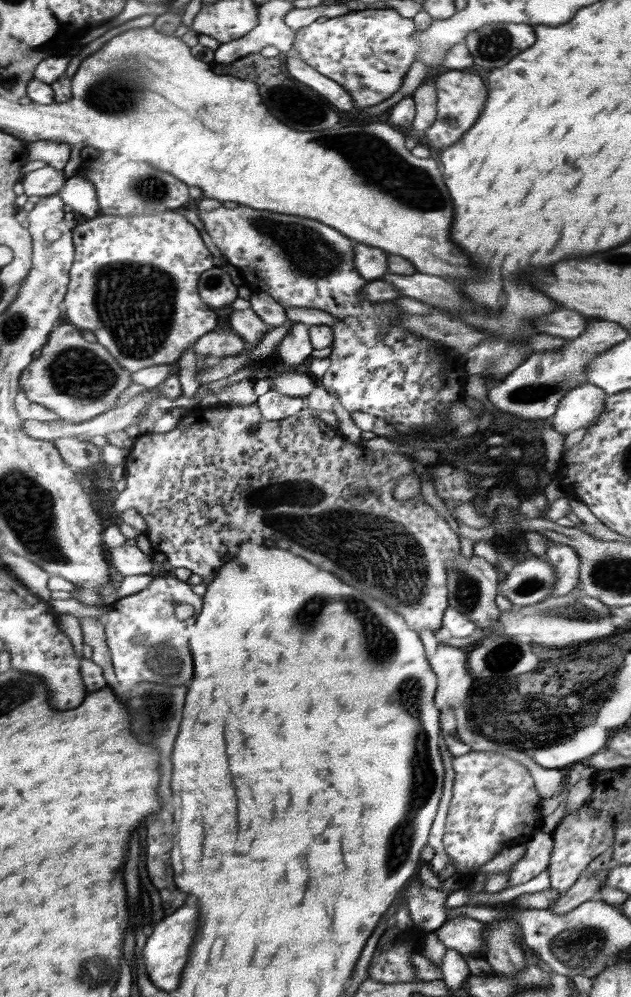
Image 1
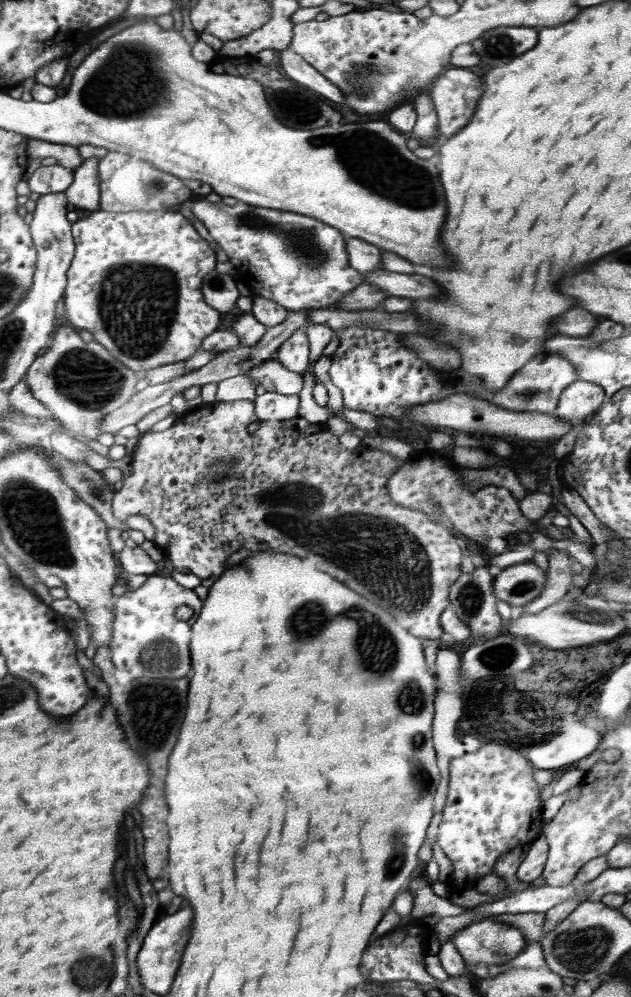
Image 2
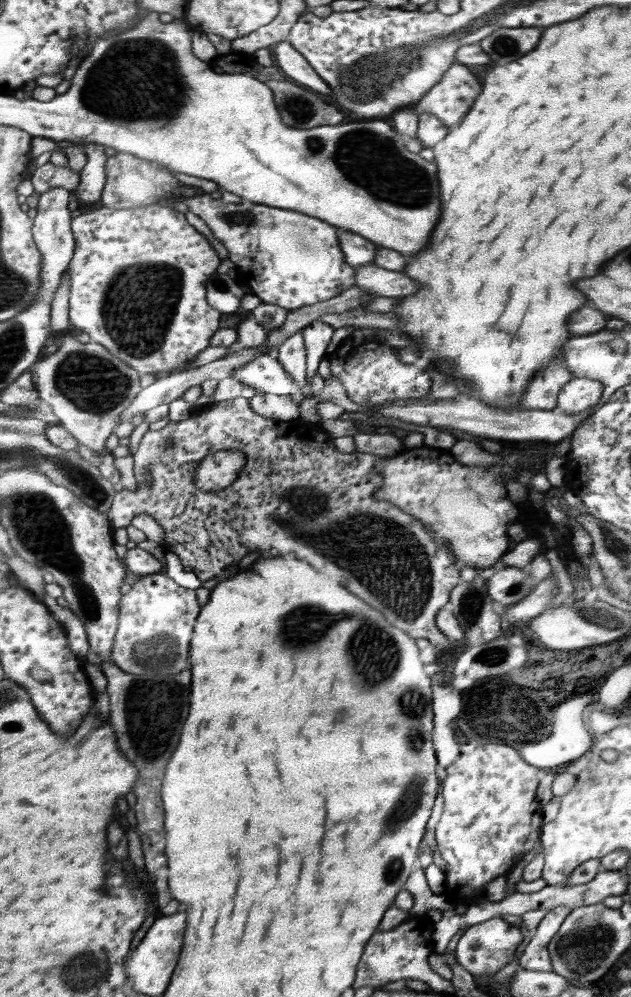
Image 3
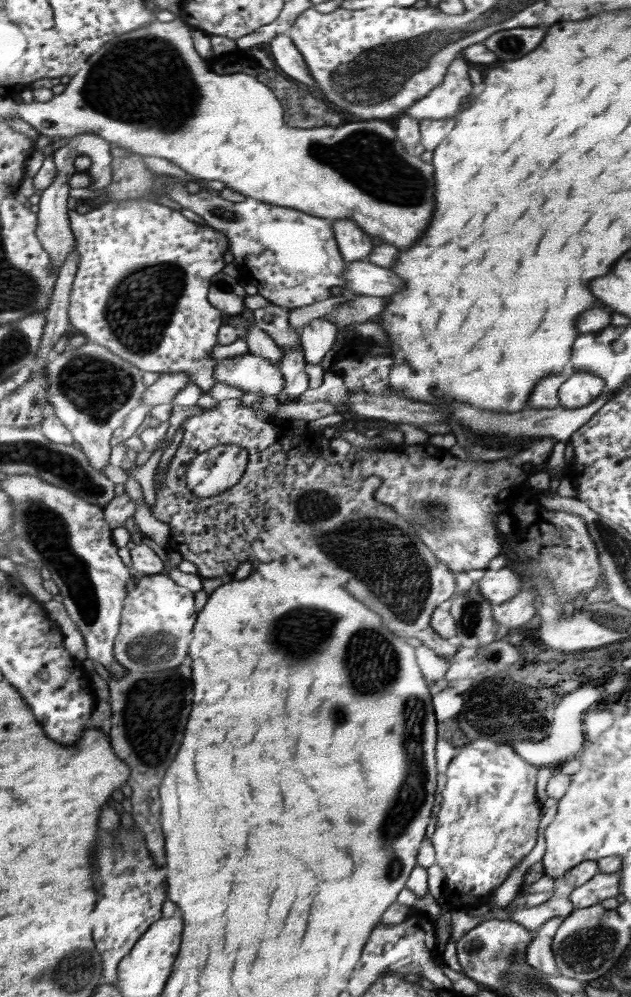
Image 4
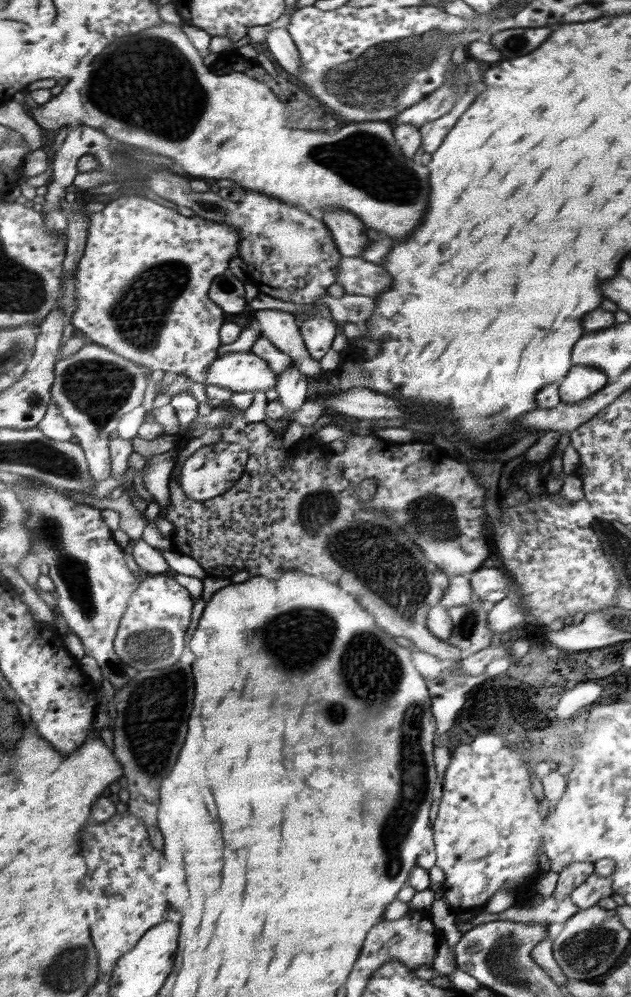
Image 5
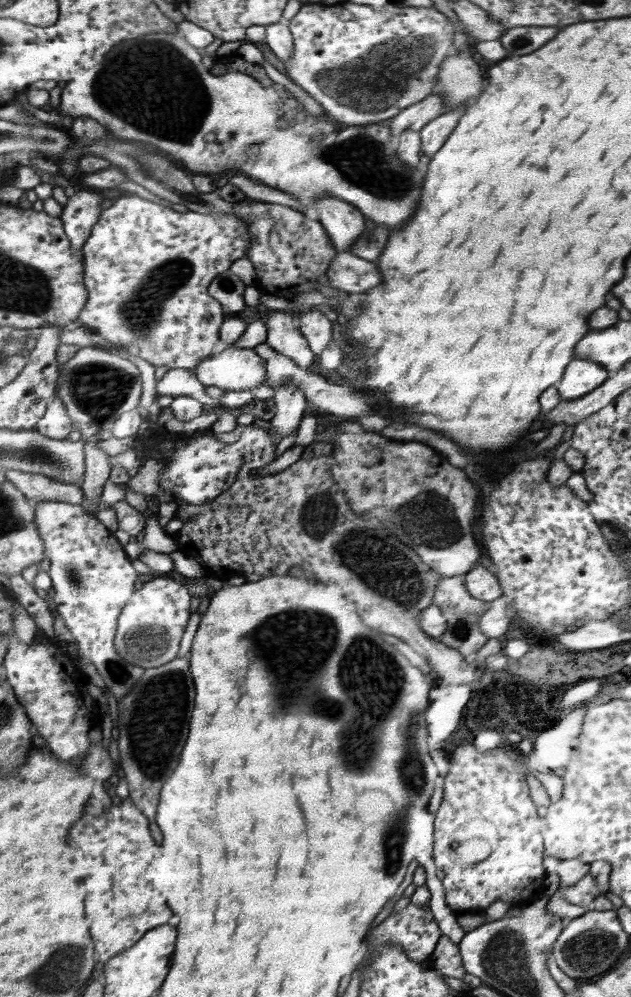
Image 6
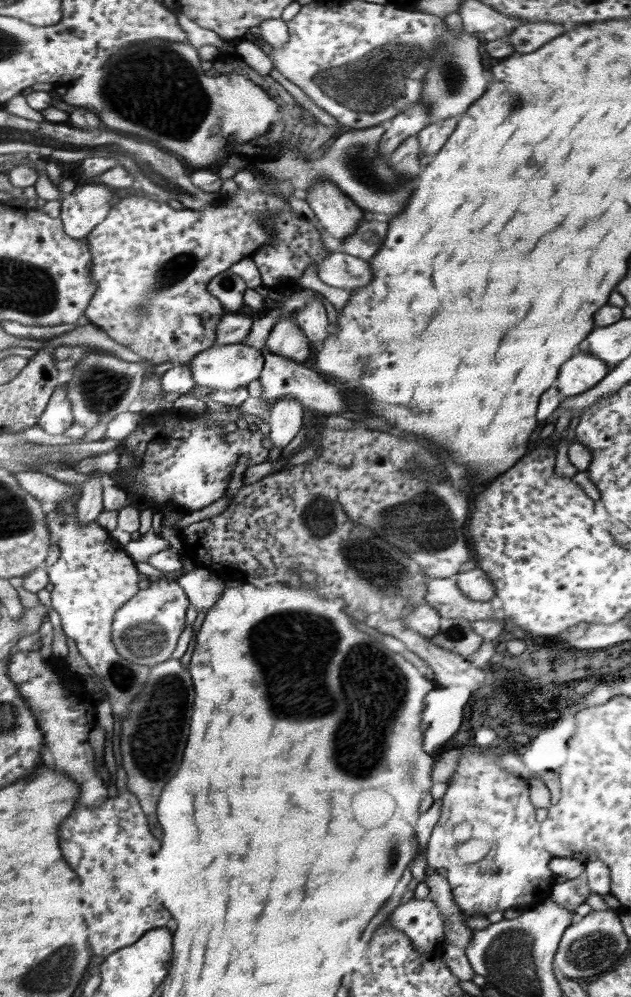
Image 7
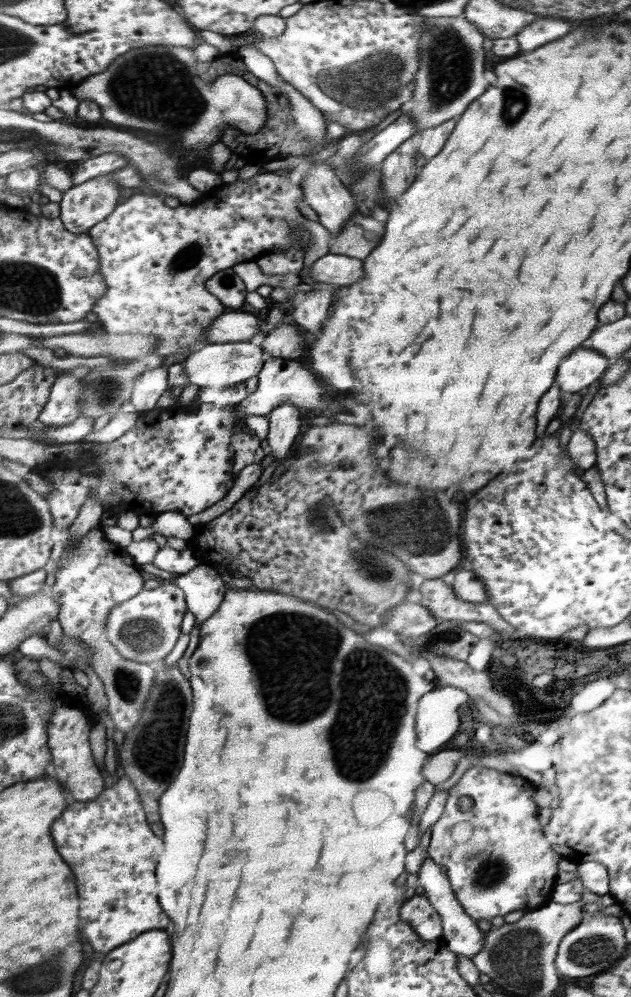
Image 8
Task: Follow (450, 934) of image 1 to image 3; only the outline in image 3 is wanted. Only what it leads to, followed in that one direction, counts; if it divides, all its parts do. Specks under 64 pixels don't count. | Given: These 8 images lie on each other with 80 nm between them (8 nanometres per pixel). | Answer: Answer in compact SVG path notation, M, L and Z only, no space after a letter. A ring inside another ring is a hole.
M494 917L486 922L467 927L457 942L454 952L460 966L474 976L494 977L501 968L514 960L518 946L522 944L522 932L519 927L504 921L502 917Z

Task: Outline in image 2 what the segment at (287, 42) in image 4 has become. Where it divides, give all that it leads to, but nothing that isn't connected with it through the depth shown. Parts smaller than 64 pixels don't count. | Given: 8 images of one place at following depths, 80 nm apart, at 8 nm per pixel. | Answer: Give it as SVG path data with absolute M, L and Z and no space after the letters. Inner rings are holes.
M289 47L280 51L282 68L292 80L296 80L300 84L306 84L308 88L320 92L322 96L330 98L332 102L340 102L342 104L343 96L339 88L334 86L333 82L330 82L326 76L320 74L309 62L306 62L302 56L296 54Z

